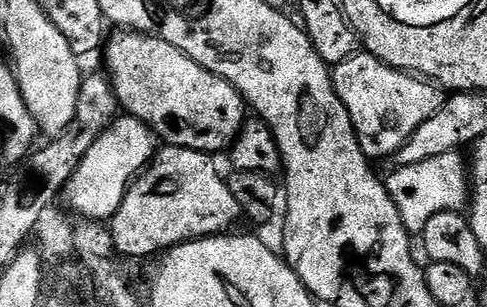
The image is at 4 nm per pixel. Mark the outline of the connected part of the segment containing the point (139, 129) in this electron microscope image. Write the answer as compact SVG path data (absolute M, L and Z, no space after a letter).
M119 115L108 127L88 146L88 154L76 166L70 175L64 189L64 200L70 203L79 217L99 222L108 222L120 208L124 194L130 188L134 177L154 159L156 151L156 137L144 122L135 116Z

